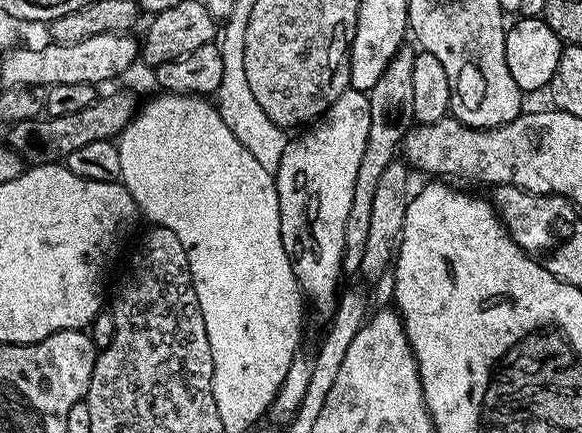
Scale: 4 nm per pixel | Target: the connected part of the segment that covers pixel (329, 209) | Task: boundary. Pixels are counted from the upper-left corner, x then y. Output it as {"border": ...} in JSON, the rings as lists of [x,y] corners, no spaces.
{"border":[[[349,86],[340,97],[313,125],[289,140],[274,184],[278,190],[280,205],[280,237],[284,241],[284,253],[292,265],[299,288],[310,303],[323,317],[333,315],[340,294],[338,277],[343,276],[342,254],[344,253],[344,225],[348,221],[348,209],[352,209],[352,192],[356,189],[356,172],[364,157],[364,145],[368,141],[368,121],[370,120],[370,96]]]}

